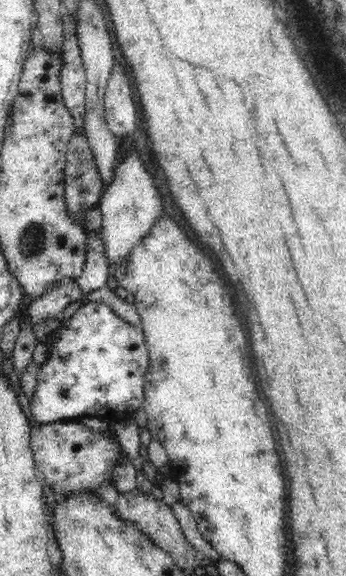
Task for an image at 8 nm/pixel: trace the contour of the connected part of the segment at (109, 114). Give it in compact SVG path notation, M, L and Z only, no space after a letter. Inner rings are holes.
M119 60L112 66L105 90L105 122L109 130L120 139L134 129L137 122L137 104L133 100L133 90L127 70Z

